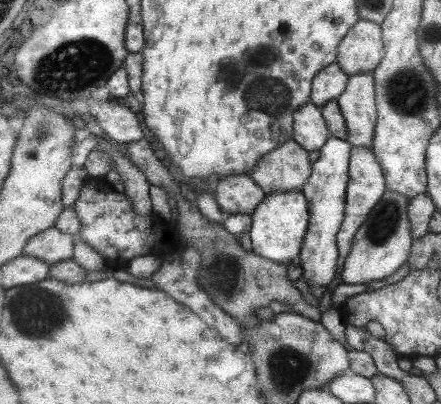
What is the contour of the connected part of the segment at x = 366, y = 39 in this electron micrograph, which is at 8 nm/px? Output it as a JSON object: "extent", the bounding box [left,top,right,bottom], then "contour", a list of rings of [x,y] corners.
{"extent":[336,19,387,77],"contour":[[[360,19],[340,41],[336,64],[350,77],[365,72],[374,73],[384,60],[387,47],[383,41],[383,26]]]}

